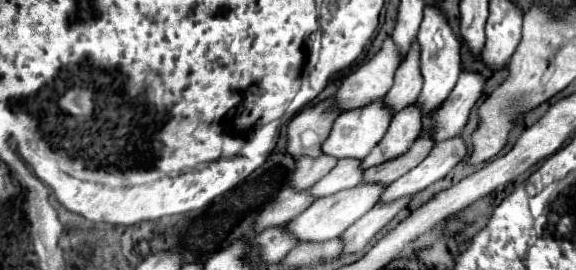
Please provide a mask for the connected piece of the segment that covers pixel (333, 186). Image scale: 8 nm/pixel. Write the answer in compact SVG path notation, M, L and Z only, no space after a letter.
M342 158L338 160L338 164L334 166L334 170L330 170L322 180L318 180L312 188L308 188L316 198L322 196L330 196L334 192L346 190L350 186L356 186L362 182L364 176L364 168L362 168L362 160L358 158Z

